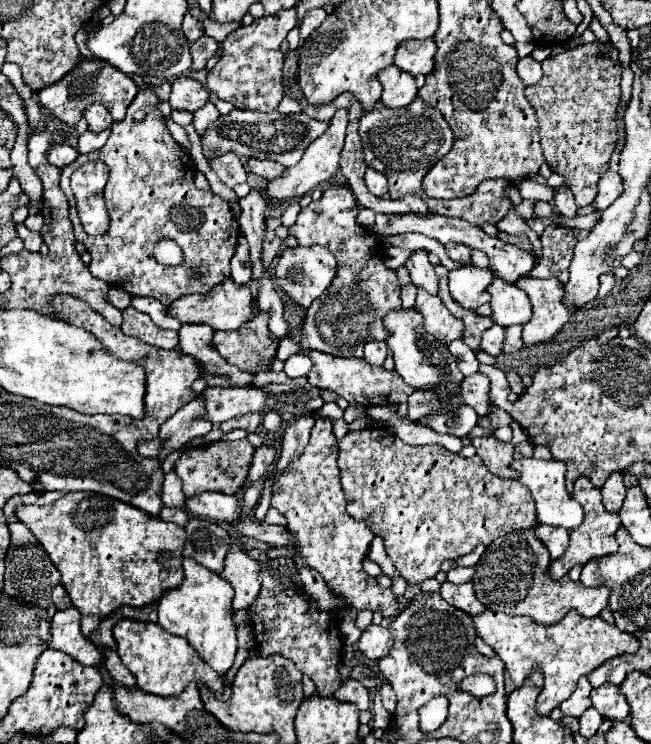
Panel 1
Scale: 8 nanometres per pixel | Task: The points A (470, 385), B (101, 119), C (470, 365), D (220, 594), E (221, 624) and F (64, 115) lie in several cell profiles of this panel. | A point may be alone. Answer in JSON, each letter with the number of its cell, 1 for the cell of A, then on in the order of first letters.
{"A":1,"B":2,"C":3,"D":4,"E":4,"F":5}

